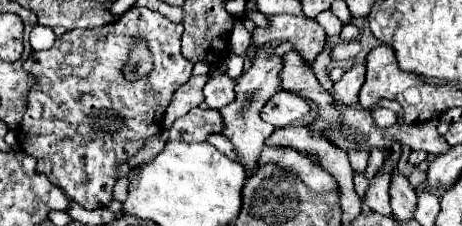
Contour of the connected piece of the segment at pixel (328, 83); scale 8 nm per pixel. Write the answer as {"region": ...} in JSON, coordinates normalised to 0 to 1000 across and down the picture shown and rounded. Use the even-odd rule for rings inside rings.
{"region":[[[706,195],[701,204],[701,221],[697,221],[697,239],[684,257],[684,274],[680,274],[680,319],[684,319],[684,345],[693,354],[693,372],[706,389],[706,398],[714,398],[721,385],[723,363],[710,345],[710,327],[706,327],[706,301],[710,301],[710,283],[719,274],[719,257],[714,257],[714,230],[719,230],[719,212]]]}

